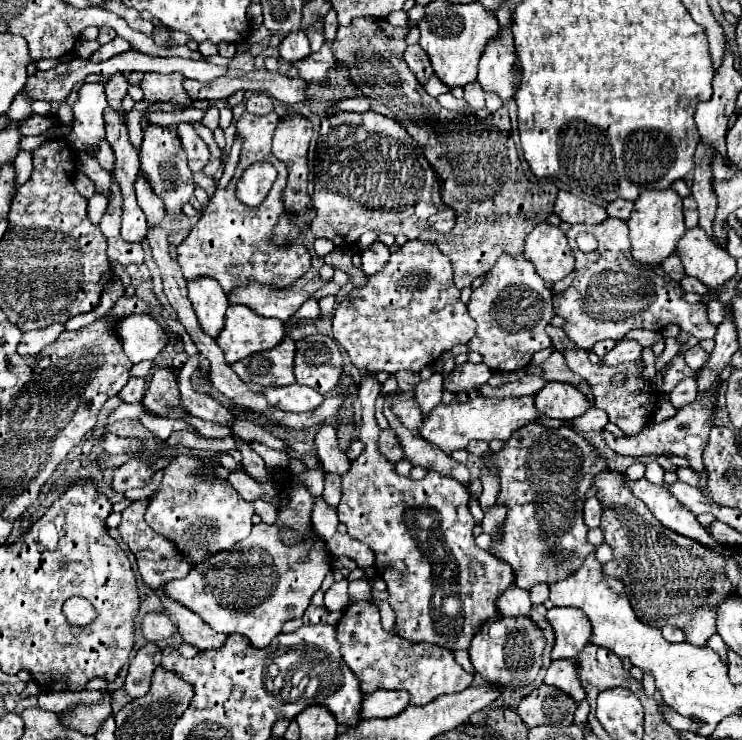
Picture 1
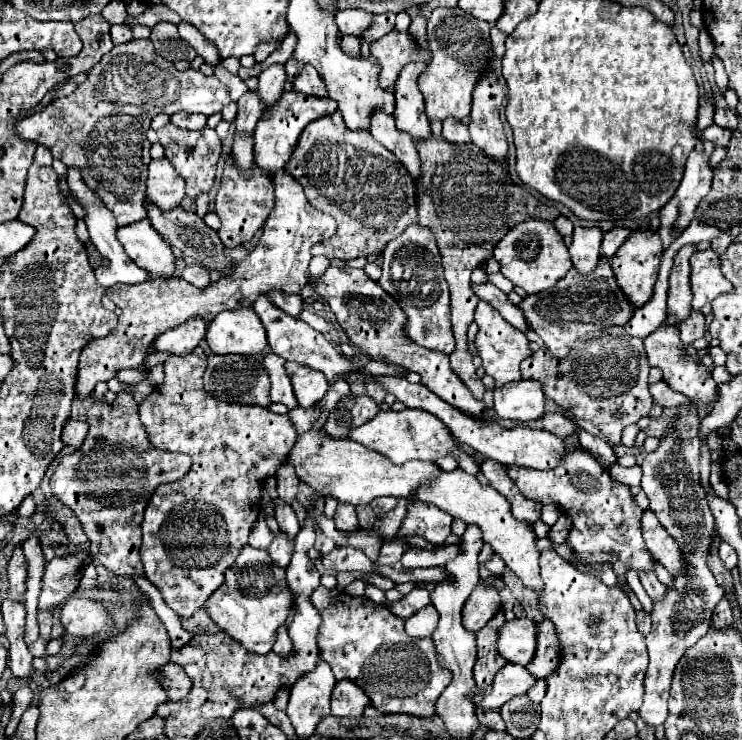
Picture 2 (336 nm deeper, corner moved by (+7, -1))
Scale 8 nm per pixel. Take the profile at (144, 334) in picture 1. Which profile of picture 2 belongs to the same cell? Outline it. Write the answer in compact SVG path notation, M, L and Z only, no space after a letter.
M201 316L189 318L181 326L173 328L173 330L165 330L165 334L161 334L157 338L155 348L159 352L185 356L195 346L199 346L199 342L205 338L205 328L207 328L207 322Z

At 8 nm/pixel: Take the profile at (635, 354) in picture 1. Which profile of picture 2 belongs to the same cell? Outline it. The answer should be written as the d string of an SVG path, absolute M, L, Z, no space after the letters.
M659 326L653 334L645 338L645 350L651 366L657 366L663 370L663 380L677 392L689 396L695 404L709 408L711 402L719 398L719 386L713 380L713 376L699 366L699 362L693 360L693 356L683 348L681 338L679 338L679 328L677 326Z

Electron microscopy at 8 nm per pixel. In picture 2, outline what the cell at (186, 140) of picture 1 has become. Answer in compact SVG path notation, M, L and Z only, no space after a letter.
M165 158L151 160L147 178L147 200L159 210L173 210L185 196L185 182Z

